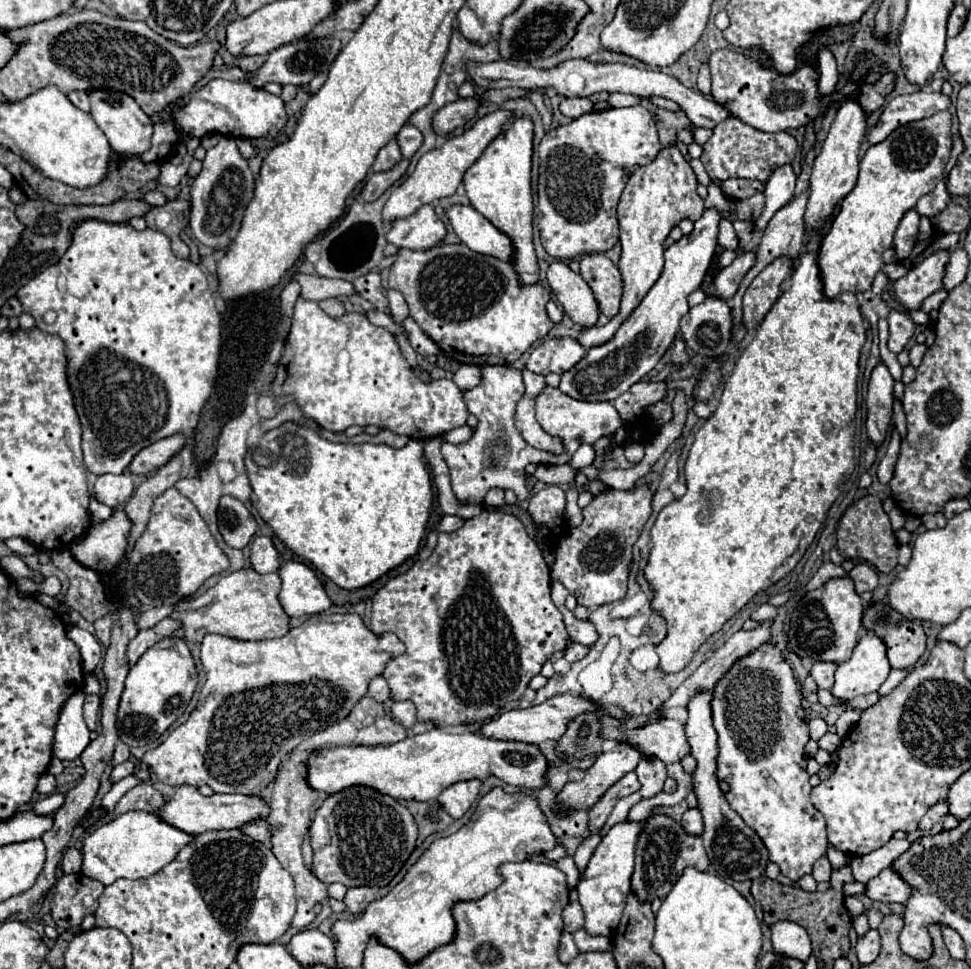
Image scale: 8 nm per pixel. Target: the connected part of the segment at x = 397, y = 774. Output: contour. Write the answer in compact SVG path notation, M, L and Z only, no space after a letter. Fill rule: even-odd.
M434 727L422 735L410 735L388 747L368 749L364 745L356 747L334 747L322 749L308 759L308 783L318 791L338 793L350 785L366 785L378 789L384 795L396 799L416 799L434 801L446 787L466 781L466 779L488 779L496 775L500 781L526 789L542 789L548 785L546 773L550 767L548 757L534 743L520 741L500 741L486 739L468 731L451 733L451 727Z

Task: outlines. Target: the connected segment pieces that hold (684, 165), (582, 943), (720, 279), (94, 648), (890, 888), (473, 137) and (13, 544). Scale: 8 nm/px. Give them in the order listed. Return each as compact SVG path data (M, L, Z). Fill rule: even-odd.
M674 143L664 147L652 163L638 167L630 175L618 203L620 245L622 245L618 269L624 281L624 297L622 297L620 313L614 319L610 319L610 323L604 327L596 325L580 333L578 343L584 349L606 343L616 333L616 329L624 323L624 319L634 311L634 307L638 307L638 303L650 291L650 287L658 281L664 269L664 241L670 235L670 231L678 227L682 219L694 221L702 217L704 201L700 201L696 187L698 187L698 179Z
M578 929L576 933L572 933L578 949L582 953L588 953L588 951L610 951L612 949L612 941L608 937L592 937L588 935L584 929Z
M752 251L740 253L740 255L732 261L732 265L724 267L724 269L716 275L710 295L718 295L718 299L730 299L730 297L738 291L738 285L740 285L742 277L744 277L746 271L754 265L754 261L756 261L756 253L752 253Z
M70 627L68 637L78 645L80 655L82 655L82 669L84 673L90 673L102 659L102 647L94 635L80 627Z
M884 869L880 871L878 877L866 883L864 891L872 901L882 901L882 903L906 903L910 897L910 887L908 883L902 881L902 877L894 871Z
M508 111L490 113L490 115L482 117L482 119L478 119L464 135L452 137L440 149L434 149L434 151L422 155L422 159L418 161L414 173L390 193L390 197L388 197L388 201L386 201L384 209L382 209L384 223L394 223L396 219L410 217L410 215L414 215L414 211L418 211L418 207L452 195L458 189L458 185L462 183L462 177L464 177L466 169L484 153L488 143L502 131L502 125L508 121L508 117L510 117Z
M8 539L6 545L18 555L34 555L36 553L36 547L26 539Z

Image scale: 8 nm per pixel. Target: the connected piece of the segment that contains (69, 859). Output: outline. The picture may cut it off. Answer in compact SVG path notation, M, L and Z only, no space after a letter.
M74 847L66 849L60 865L62 865L64 873L78 873L80 867L82 867L82 853L78 849L74 849Z

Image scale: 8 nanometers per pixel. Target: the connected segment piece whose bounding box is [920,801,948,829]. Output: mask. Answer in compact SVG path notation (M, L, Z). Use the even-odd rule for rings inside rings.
M948 801L936 803L936 805L930 807L928 813L922 817L922 821L920 821L920 829L932 829L932 827L934 827L946 813L948 813Z

